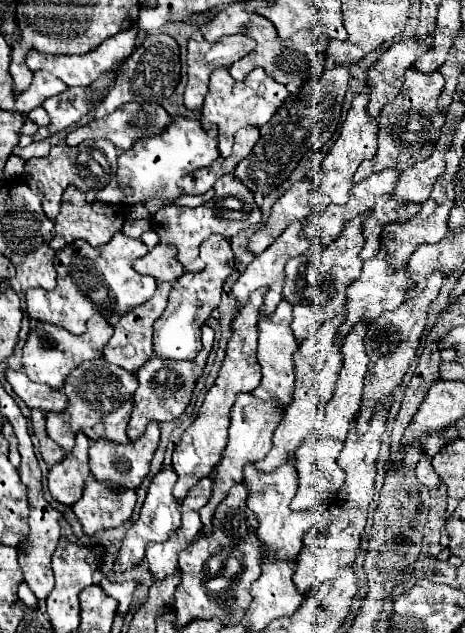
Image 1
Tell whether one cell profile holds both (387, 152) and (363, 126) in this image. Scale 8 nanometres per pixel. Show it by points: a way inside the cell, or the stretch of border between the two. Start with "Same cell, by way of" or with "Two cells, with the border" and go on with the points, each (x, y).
Two cells, with the border (354, 183), (353, 176), (355, 175), (357, 168), (361, 165), (361, 162), (364, 162), (365, 160), (370, 160), (376, 154), (378, 148), (377, 119)

